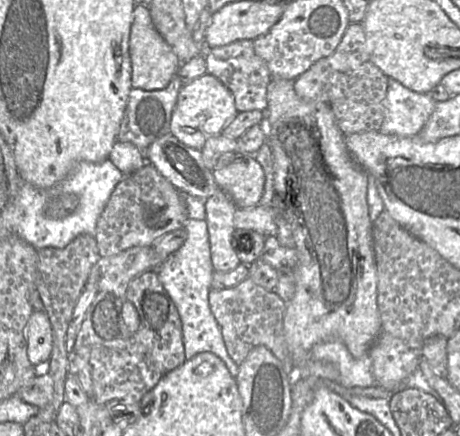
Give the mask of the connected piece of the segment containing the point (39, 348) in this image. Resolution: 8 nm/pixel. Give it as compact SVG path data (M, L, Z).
M33 309L26 325L27 356L31 364L48 364L52 352L52 328L48 316Z

